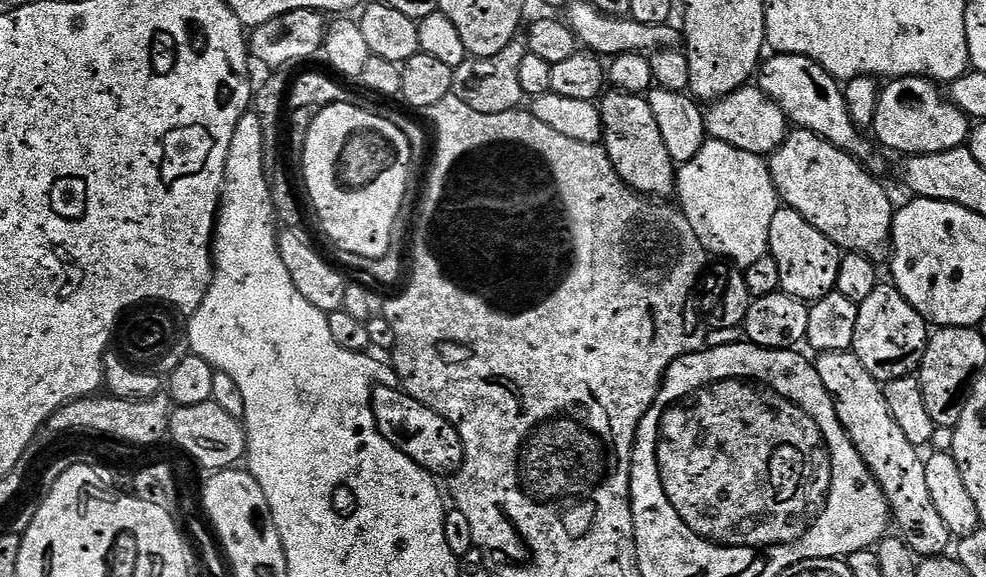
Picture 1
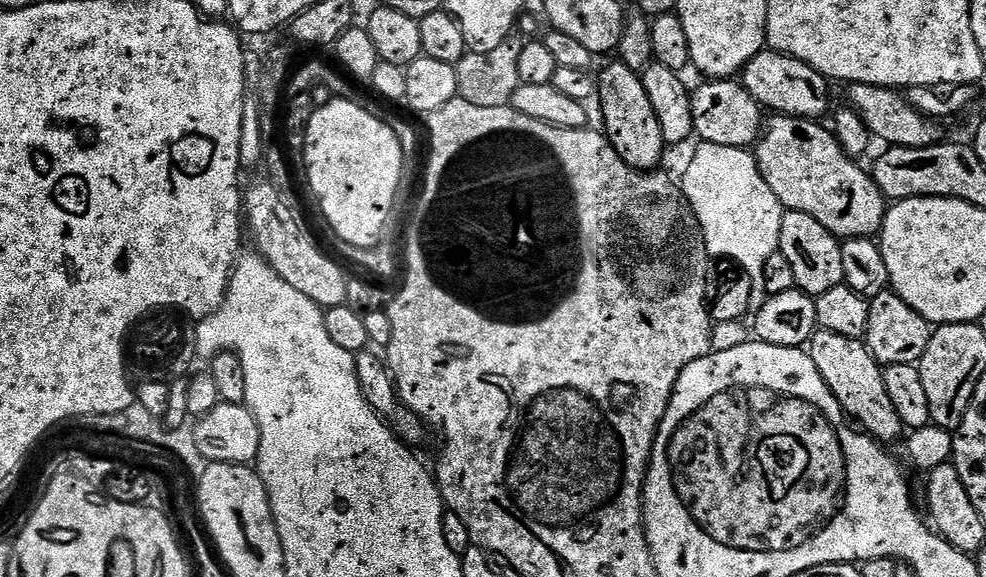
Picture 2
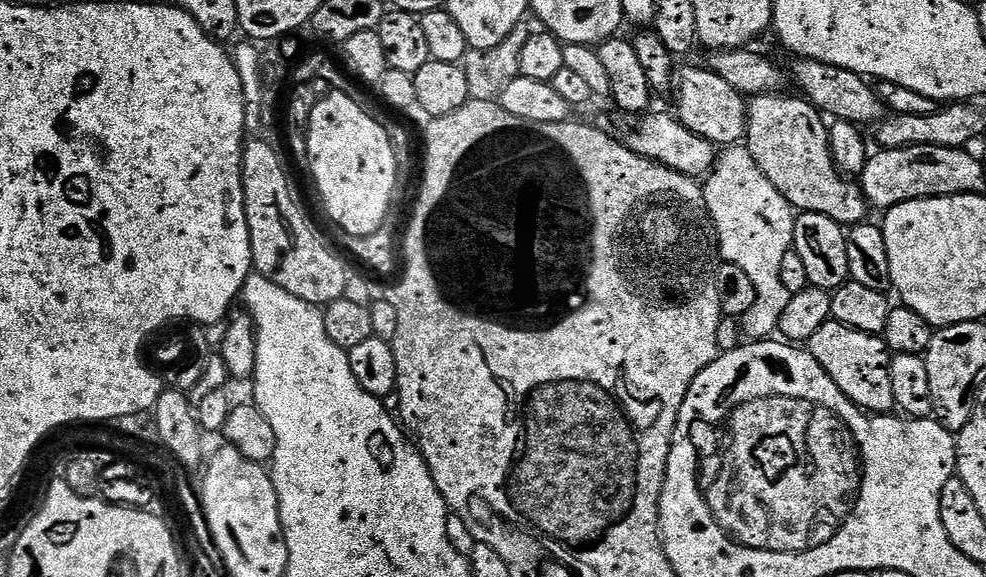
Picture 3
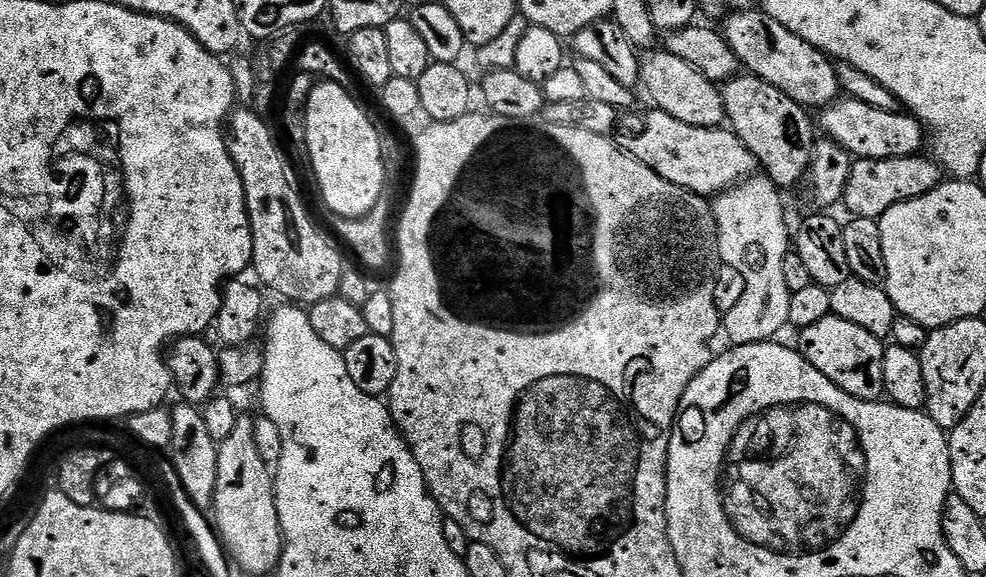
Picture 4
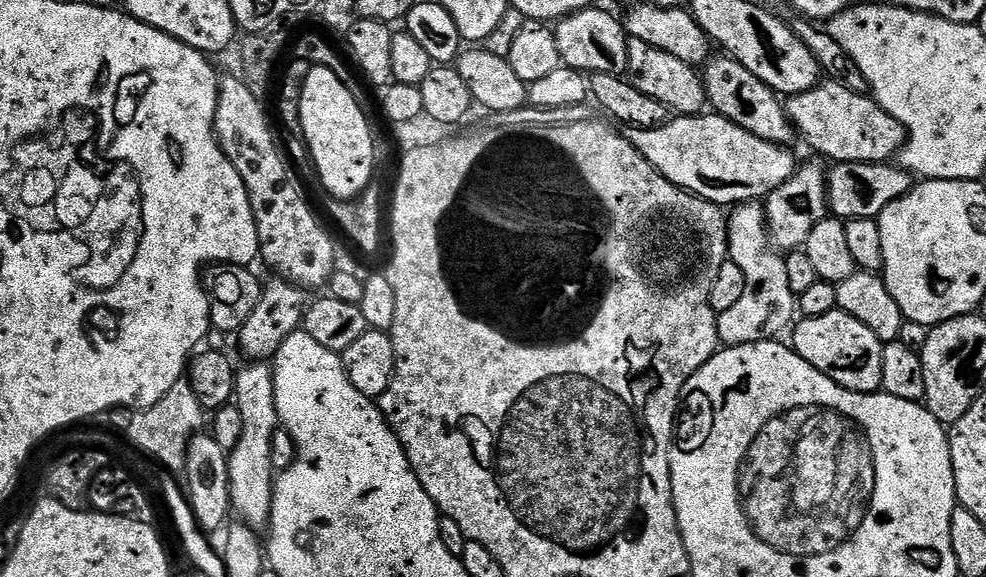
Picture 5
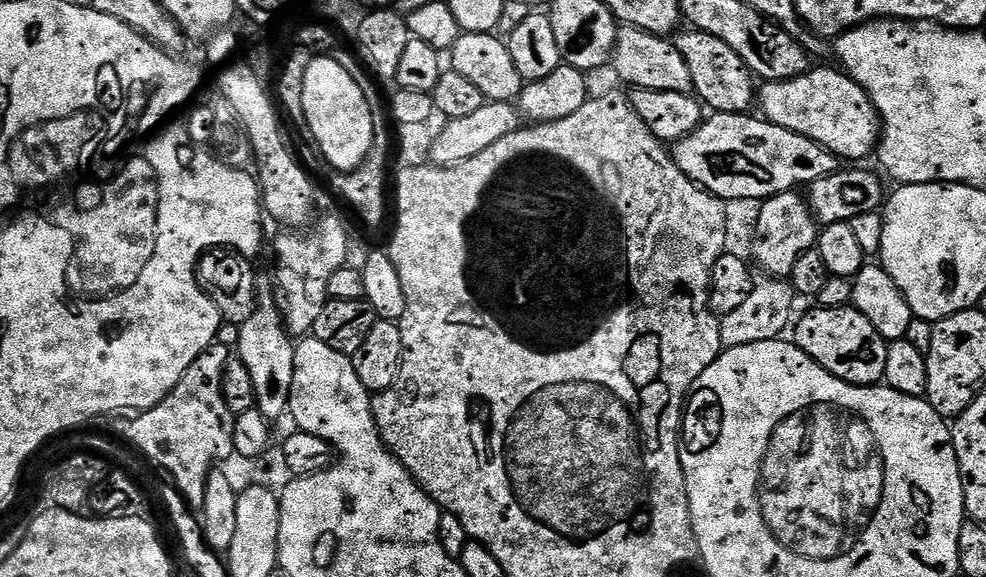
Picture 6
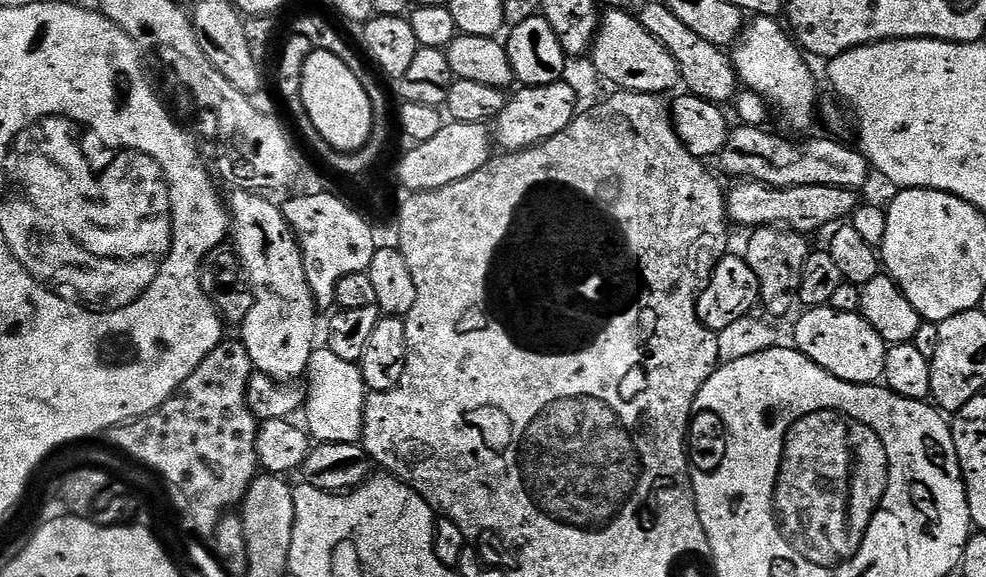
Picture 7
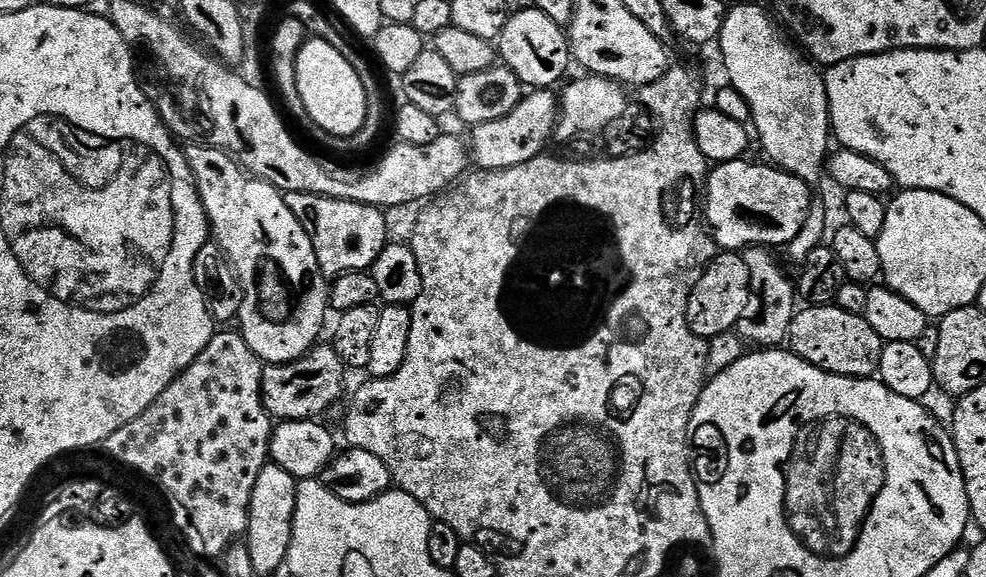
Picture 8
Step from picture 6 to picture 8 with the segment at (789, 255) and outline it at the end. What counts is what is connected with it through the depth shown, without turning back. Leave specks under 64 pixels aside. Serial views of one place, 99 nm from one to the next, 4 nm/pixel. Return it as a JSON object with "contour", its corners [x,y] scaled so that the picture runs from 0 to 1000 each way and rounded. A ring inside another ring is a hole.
{"contour":[[[775,426],[760,430],[754,438],[757,461],[761,468],[761,496],[766,525],[771,525],[771,549],[757,544],[745,565],[745,577],[752,589],[771,607],[783,607],[799,589],[799,574],[809,539],[809,508],[804,480],[795,473],[793,459],[787,452],[786,435]]]}

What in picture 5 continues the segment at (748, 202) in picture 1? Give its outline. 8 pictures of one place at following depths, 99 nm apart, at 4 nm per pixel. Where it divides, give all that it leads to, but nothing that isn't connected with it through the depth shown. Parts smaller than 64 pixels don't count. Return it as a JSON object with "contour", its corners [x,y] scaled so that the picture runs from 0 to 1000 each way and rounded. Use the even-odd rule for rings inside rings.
{"contour":[[[760,350],[741,362],[738,383],[738,442],[741,456],[746,458],[753,475],[757,475],[757,510],[753,510],[753,523],[729,542],[726,563],[731,598],[764,596],[770,589],[790,584],[790,575],[799,560],[804,560],[803,546],[808,546],[809,516],[801,503],[795,444],[779,407],[779,378],[770,352]]]}

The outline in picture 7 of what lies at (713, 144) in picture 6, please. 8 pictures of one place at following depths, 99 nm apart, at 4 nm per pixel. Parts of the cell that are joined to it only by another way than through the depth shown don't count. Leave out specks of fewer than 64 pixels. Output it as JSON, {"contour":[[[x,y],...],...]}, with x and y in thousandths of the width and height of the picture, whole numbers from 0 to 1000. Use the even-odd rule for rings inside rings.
{"contour":[[[746,218],[741,224],[740,241],[737,255],[728,270],[728,281],[730,281],[730,291],[734,298],[739,298],[740,303],[746,305],[742,308],[749,308],[755,315],[766,315],[768,319],[779,319],[783,326],[803,326],[805,322],[850,322],[851,326],[863,326],[865,329],[873,329],[880,319],[880,298],[882,300],[882,286],[880,276],[876,272],[876,265],[869,260],[867,255],[859,256],[856,250],[851,250],[851,241],[840,239],[844,243],[813,243],[817,239],[811,239],[811,243],[806,250],[803,243],[798,243],[795,236],[786,236],[785,231],[779,229],[775,222],[760,222],[758,218]]]}

